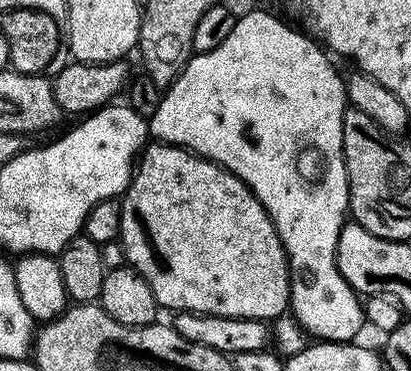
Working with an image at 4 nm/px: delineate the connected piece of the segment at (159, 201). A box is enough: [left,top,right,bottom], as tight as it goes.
[119,141,291,321]

